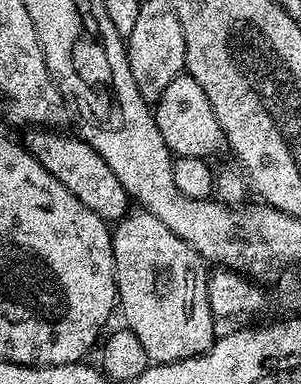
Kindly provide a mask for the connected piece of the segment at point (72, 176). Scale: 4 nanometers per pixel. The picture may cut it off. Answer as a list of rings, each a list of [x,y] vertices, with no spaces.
[[[28,129],[23,132],[22,146],[42,164],[86,209],[93,211],[99,219],[119,221],[130,210],[130,197],[118,181],[114,169],[102,161],[98,152],[85,139],[72,135],[59,135],[56,129]]]

